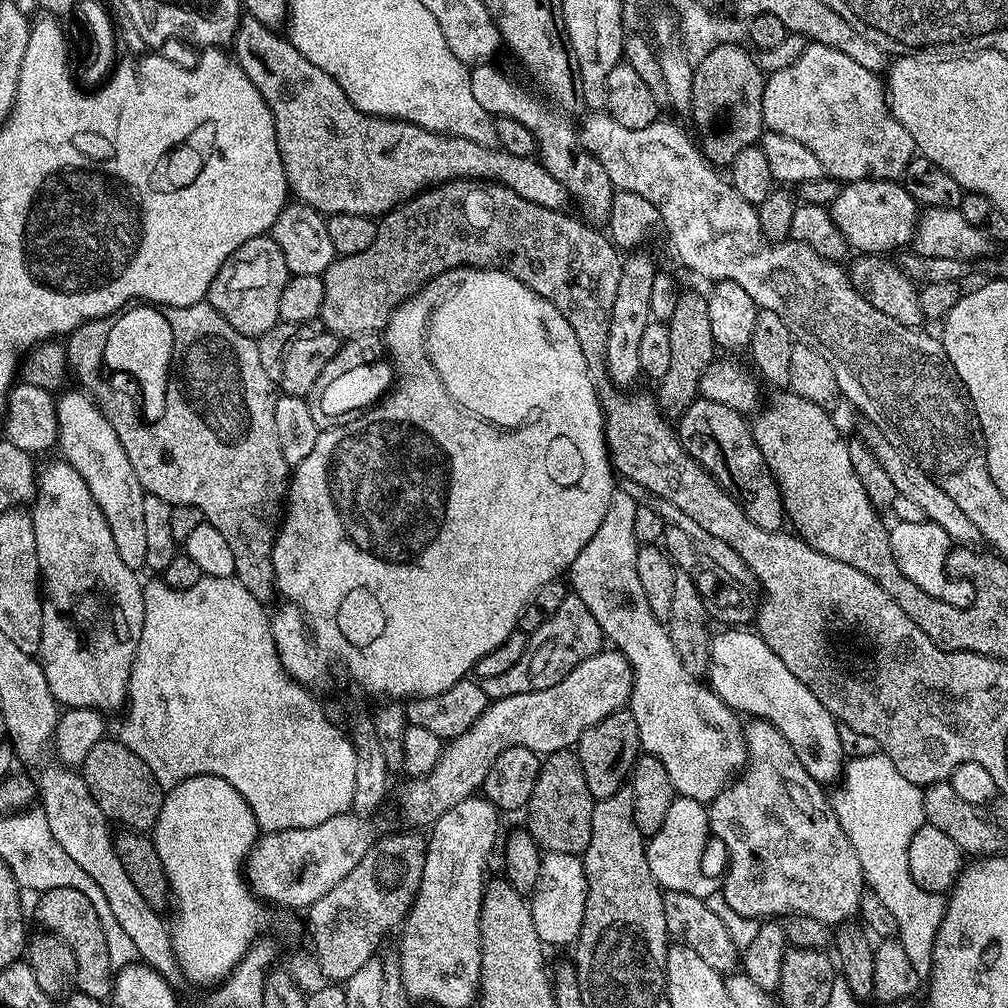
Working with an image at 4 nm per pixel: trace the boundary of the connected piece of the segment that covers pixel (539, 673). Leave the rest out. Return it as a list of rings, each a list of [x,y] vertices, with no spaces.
[[[574,594],[562,598],[562,606],[554,610],[538,626],[538,630],[528,637],[526,654],[506,674],[498,674],[498,678],[486,678],[482,681],[484,692],[489,701],[510,698],[514,694],[530,694],[534,690],[546,690],[546,686],[554,686],[554,682],[562,682],[574,666],[586,662],[594,653],[605,647],[604,631],[594,622],[594,614],[590,614],[582,598]]]

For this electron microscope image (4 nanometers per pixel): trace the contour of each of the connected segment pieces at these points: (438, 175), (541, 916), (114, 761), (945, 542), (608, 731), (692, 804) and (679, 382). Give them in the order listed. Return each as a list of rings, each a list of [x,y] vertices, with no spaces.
[[[245,15],[241,19],[238,30],[236,31],[236,39],[234,41],[234,59],[240,65],[241,70],[246,74],[246,78],[250,78],[250,82],[254,82],[254,86],[258,86],[258,90],[262,94],[262,98],[266,102],[266,106],[270,106],[272,117],[274,118],[274,134],[278,142],[278,150],[282,158],[282,166],[286,170],[286,178],[291,195],[295,197],[301,204],[308,204],[321,214],[362,214],[379,218],[386,212],[392,211],[397,204],[412,199],[413,196],[425,191],[429,186],[437,184],[447,184],[449,180],[486,180],[493,184],[501,184],[510,190],[514,190],[514,194],[518,194],[518,198],[526,198],[526,202],[534,202],[534,206],[546,206],[547,208],[555,208],[557,210],[567,209],[570,204],[570,197],[566,186],[562,186],[562,182],[558,182],[552,174],[550,174],[539,159],[527,156],[526,158],[518,158],[514,154],[496,148],[487,148],[486,146],[478,146],[478,142],[470,142],[461,136],[449,136],[443,132],[431,132],[417,124],[411,124],[405,120],[390,120],[383,116],[371,116],[362,110],[358,110],[350,102],[350,98],[346,98],[346,94],[342,90],[342,86],[338,86],[338,82],[334,82],[334,78],[330,74],[326,74],[326,70],[318,70],[318,66],[314,66],[314,62],[310,62],[306,57],[295,48],[292,41],[285,38],[279,31],[267,28],[262,22],[258,22],[253,16]]]
[[[546,852],[541,855],[538,882],[532,891],[530,903],[534,930],[538,930],[538,938],[545,946],[552,944],[575,945],[580,936],[582,922],[586,914],[586,894],[588,883],[584,873],[584,862],[574,854],[554,854]]]
[[[119,738],[94,742],[90,754],[86,754],[84,759],[82,775],[86,786],[90,786],[90,794],[94,794],[94,802],[98,802],[109,821],[125,824],[125,829],[145,834],[155,829],[166,789],[160,785],[158,778],[154,778],[150,766],[146,766],[146,762],[142,762],[142,758],[138,758],[138,754],[134,754],[134,750],[126,747]]]
[[[927,519],[922,522],[896,522],[891,525],[889,540],[898,566],[911,582],[914,582],[926,594],[930,594],[950,606],[969,608],[972,599],[976,596],[976,591],[969,580],[962,580],[959,576],[953,576],[949,572],[950,541],[946,530],[942,530],[942,526],[933,524],[931,520]]]
[[[628,710],[610,714],[580,735],[580,739],[574,745],[574,751],[580,760],[586,786],[590,786],[593,801],[610,798],[610,794],[625,787],[626,781],[632,775],[632,767],[641,755],[638,722],[634,722],[632,713]]]
[[[676,796],[670,810],[666,810],[666,822],[662,830],[647,841],[650,874],[660,883],[664,892],[694,894],[701,898],[717,895],[718,880],[704,873],[704,851],[710,841],[708,810],[701,801],[685,796]]]
[[[683,291],[677,309],[666,323],[667,334],[670,335],[670,368],[657,385],[656,397],[665,417],[676,420],[699,397],[701,376],[716,358],[716,343],[710,329],[707,297],[702,292]]]

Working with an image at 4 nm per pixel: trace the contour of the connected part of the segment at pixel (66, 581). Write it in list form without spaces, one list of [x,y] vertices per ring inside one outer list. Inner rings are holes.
[[[57,458],[53,464],[48,464],[39,469],[36,481],[36,495],[30,504],[32,521],[34,522],[34,546],[38,550],[38,566],[40,567],[40,579],[42,581],[42,642],[38,659],[42,670],[46,674],[46,682],[50,686],[50,694],[57,705],[69,708],[98,708],[105,714],[111,714],[115,708],[123,709],[128,698],[128,683],[130,682],[130,670],[134,662],[134,654],[138,650],[138,642],[142,634],[142,622],[144,621],[144,590],[141,581],[136,581],[137,573],[122,562],[118,549],[114,546],[113,535],[102,510],[99,509],[94,497],[87,489],[86,482],[81,474],[63,458]]]

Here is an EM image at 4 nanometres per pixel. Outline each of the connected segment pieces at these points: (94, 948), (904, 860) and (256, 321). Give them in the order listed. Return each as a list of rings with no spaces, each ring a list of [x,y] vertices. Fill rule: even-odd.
[[[51,888],[48,892],[39,893],[37,900],[40,900],[36,904],[39,927],[59,936],[74,950],[74,958],[78,962],[76,983],[79,991],[99,1000],[111,997],[114,969],[106,950],[104,932],[100,929],[100,919],[90,904],[90,898],[73,888]]]
[[[873,752],[845,763],[845,767],[830,799],[832,809],[850,839],[862,866],[865,885],[885,903],[898,922],[898,939],[920,977],[932,973],[934,938],[947,908],[943,893],[922,889],[912,878],[908,866],[908,848],[918,828],[924,825],[923,789],[899,773],[897,766],[881,752]]]
[[[265,234],[250,238],[250,242],[242,242],[242,246],[238,246],[238,250],[234,250],[234,254],[222,262],[218,274],[214,274],[214,282],[210,282],[206,301],[238,333],[259,338],[280,320],[278,302],[289,279],[286,258],[278,242],[271,235]]]

